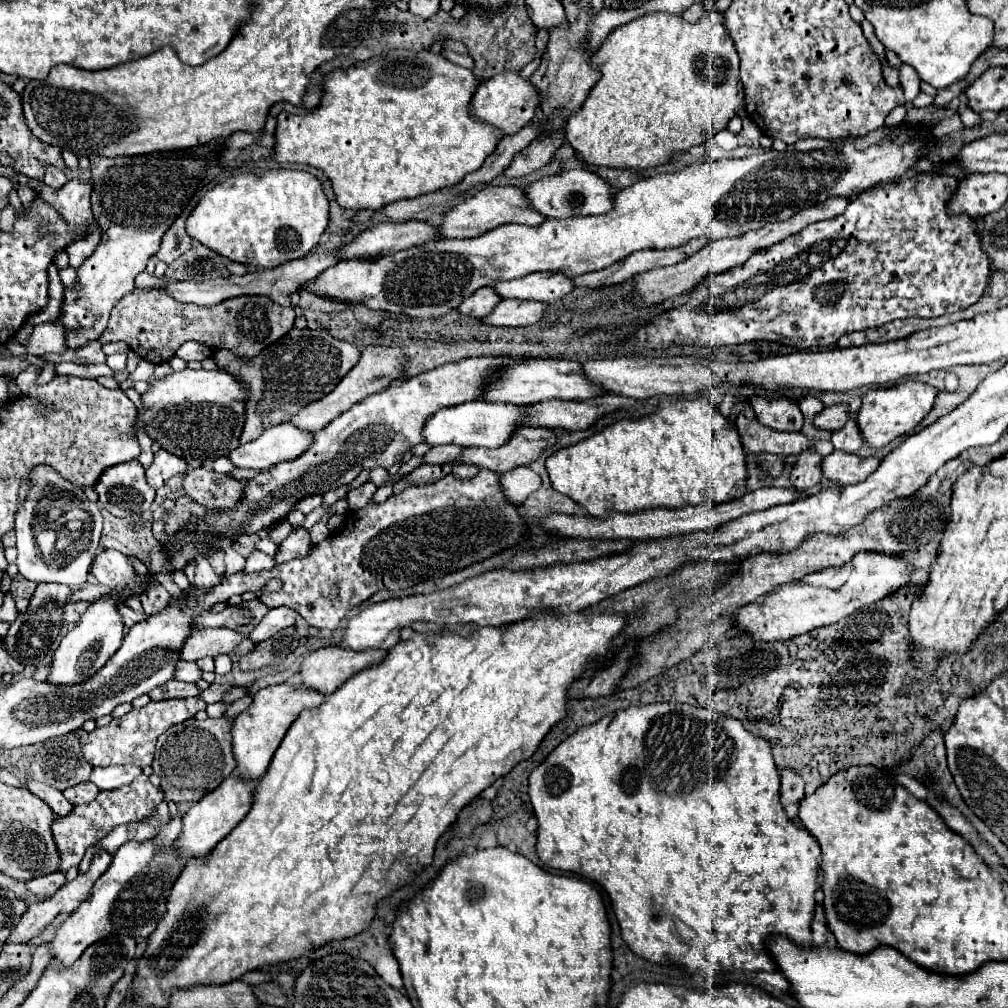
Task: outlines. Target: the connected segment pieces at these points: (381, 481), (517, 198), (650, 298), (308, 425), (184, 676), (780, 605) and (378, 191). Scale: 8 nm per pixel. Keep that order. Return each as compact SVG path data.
M372 469L368 475L368 481L372 481L376 487L382 487L390 481L390 473L386 469Z
M486 187L476 195L464 199L456 207L442 213L442 223L438 223L438 239L470 239L478 237L494 227L504 223L520 223L520 225L540 225L544 217L534 213L524 199L522 189L518 187Z
M828 197L828 201L824 205L816 205L812 209L804 209L798 215L794 215L792 219L784 221L784 223L768 223L764 229L756 229L756 231L748 231L742 237L736 239L720 239L720 241L710 241L704 249L700 249L698 253L694 253L692 257L688 257L686 261L672 265L672 267L656 267L650 269L646 273L640 273L632 279L634 283L634 293L642 299L642 303L662 303L666 299L672 299L684 291L692 291L700 281L704 281L706 277L714 275L714 273L724 273L728 269L734 269L736 265L742 265L744 261L748 261L748 257L752 257L752 253L756 253L756 249L766 249L768 245L776 245L780 243L784 237L792 237L796 233L800 233L800 229L816 223L816 221L824 221L830 217L836 217L840 213L844 213L844 209L848 207L848 199L840 199L840 197Z
M368 347L360 361L356 363L356 367L352 367L348 371L348 375L336 385L336 389L332 393L328 393L326 397L322 397L320 401L316 403L310 403L306 405L304 409L300 409L292 419L290 423L296 425L298 429L304 429L304 431L318 431L322 429L324 425L328 425L334 417L338 417L340 413L344 413L346 409L350 409L352 405L360 403L362 399L366 399L368 395L374 395L376 391L382 391L386 389L396 377L400 377L400 367L404 365L404 359L402 359L402 351L400 349L382 349L382 347Z
M178 661L178 663L176 663L176 673L174 673L174 679L194 683L194 681L198 681L198 679L200 679L200 669L198 669L198 665L196 665L196 663Z
M856 553L856 557L852 557L848 565L840 565L840 569L824 569L824 573L812 573L802 581L782 585L780 589L774 589L754 603L740 607L734 625L760 641L790 639L816 627L832 625L862 605L876 603L900 591L904 585L908 585L912 571L912 563L904 555Z
M394 49L344 71L332 71L324 85L326 91L320 107L312 113L292 115L282 111L278 115L274 157L280 163L306 163L322 169L332 181L336 201L344 209L378 211L394 201L452 187L468 173L480 169L504 137L502 129L478 121L470 111L470 101L478 87L474 73L432 51L412 53Z

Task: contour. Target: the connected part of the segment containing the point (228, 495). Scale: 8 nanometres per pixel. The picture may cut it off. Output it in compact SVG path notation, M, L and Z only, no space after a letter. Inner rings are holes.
M198 467L184 475L182 485L184 493L200 505L208 509L230 509L242 497L244 481Z

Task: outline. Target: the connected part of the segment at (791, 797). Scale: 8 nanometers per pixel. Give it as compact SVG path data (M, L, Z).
M780 769L780 795L782 795L782 805L788 803L798 803L804 797L804 781L798 773L792 773L790 769Z

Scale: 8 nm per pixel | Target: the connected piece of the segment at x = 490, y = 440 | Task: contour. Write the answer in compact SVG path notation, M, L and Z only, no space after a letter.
M468 401L454 407L444 407L426 419L422 437L430 447L436 445L458 445L458 447L498 447L504 445L510 435L516 431L518 421L526 409L524 405L510 403L486 403L486 401Z

